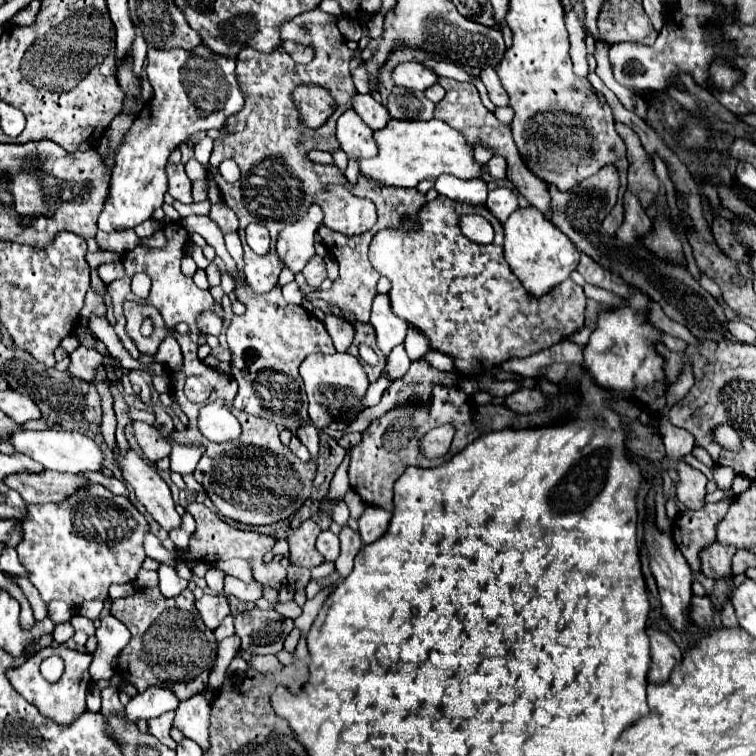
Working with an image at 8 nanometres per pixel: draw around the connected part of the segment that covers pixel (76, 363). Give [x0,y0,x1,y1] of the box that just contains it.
[68,345,103,379]

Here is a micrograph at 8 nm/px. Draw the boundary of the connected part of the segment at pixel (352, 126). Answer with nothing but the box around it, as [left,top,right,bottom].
[336,111,376,159]

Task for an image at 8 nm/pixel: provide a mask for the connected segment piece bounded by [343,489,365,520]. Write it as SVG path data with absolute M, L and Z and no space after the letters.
M351 489L345 494L343 500L349 508L350 517L358 520L365 510L364 503L360 496L356 493L356 491Z

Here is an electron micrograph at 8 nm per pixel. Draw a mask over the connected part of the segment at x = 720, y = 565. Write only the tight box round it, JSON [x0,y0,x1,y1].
[700,541,736,579]

